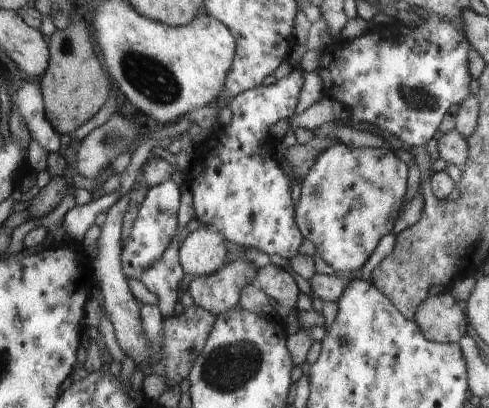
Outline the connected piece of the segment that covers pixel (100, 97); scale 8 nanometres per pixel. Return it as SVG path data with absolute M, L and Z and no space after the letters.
M77 15L65 29L58 29L51 35L50 54L52 57L49 69L42 74L40 81L41 93L44 95L45 117L58 134L73 134L104 108L109 100L110 82L96 60L90 42L90 30Z

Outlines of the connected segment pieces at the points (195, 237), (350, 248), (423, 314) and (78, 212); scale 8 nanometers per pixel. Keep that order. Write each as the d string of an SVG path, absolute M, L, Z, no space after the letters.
M199 228L181 239L179 258L186 279L216 273L226 260L224 236L210 232L210 228Z
M333 141L328 150L314 162L314 166L300 180L301 193L297 208L298 230L315 246L315 254L336 273L354 272L364 266L368 256L378 246L380 238L394 228L404 194L409 194L408 166L396 158L392 149L350 148L341 141Z
M450 292L426 298L417 310L414 321L424 336L437 343L457 343L466 334L466 320L462 308L454 302Z
M114 191L110 194L104 194L100 198L92 198L92 200L82 206L74 206L70 209L63 220L62 229L66 230L71 238L82 241L86 230L96 222L96 216L99 212L106 212L115 204L122 194Z

